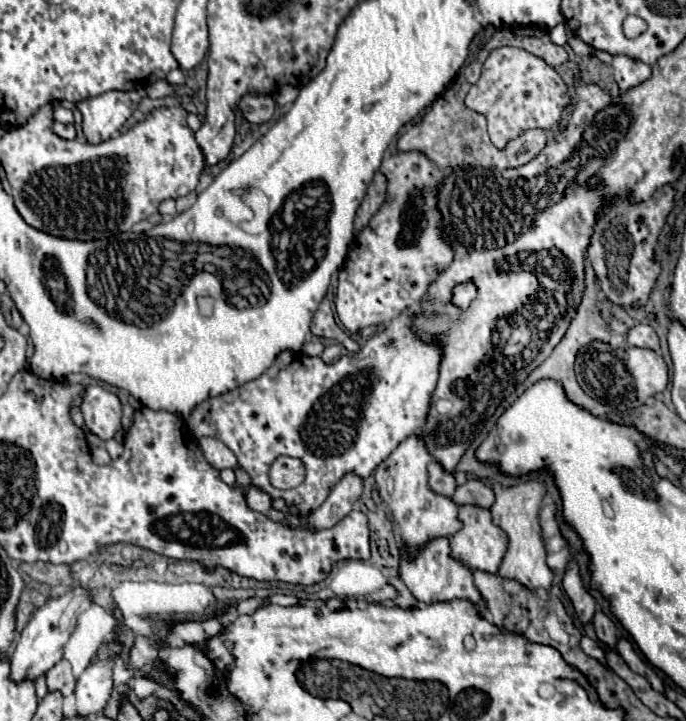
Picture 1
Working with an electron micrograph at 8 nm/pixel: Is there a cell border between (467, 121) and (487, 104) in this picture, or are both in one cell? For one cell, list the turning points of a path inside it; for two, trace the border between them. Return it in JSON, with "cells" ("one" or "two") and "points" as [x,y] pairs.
{"cells":"two","points":[[465,97],[464,104],[470,110],[480,114],[480,116],[484,116],[491,143],[497,148]]}

